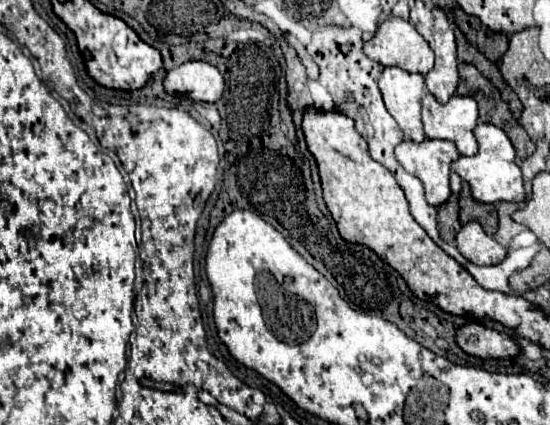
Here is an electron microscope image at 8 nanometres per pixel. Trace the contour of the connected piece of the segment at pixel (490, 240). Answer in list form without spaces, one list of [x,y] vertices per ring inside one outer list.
[[[466,223],[456,237],[458,251],[476,265],[496,265],[506,257],[506,249],[490,235],[486,235],[480,223]]]

